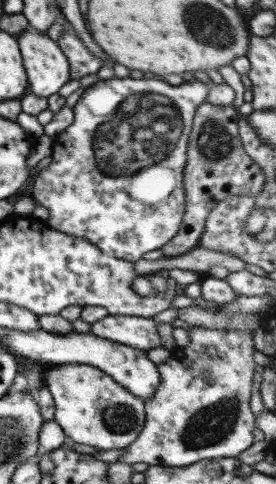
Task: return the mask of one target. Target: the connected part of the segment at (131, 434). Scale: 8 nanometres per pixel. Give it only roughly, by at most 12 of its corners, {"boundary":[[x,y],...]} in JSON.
{"boundary":[[51,365],[42,376],[64,435],[126,448],[144,402],[102,370]]}

